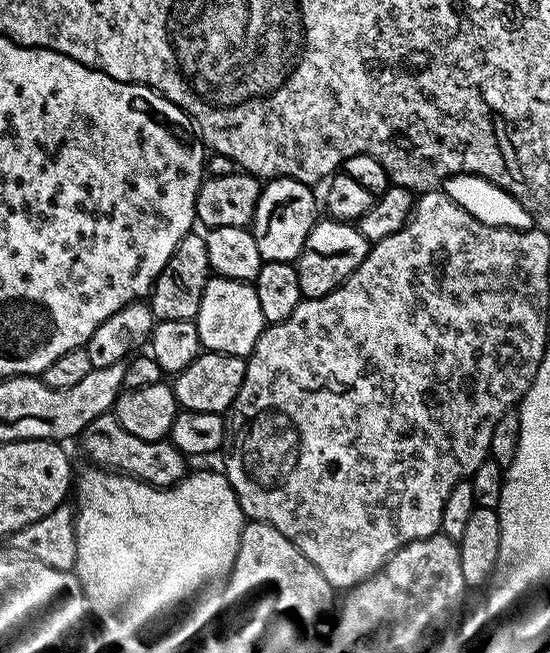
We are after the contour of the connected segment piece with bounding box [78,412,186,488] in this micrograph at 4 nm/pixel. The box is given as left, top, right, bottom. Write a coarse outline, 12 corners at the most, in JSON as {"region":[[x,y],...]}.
{"region":[[112,412],[78,443],[95,467],[170,488],[186,475],[171,439],[134,438]]}

